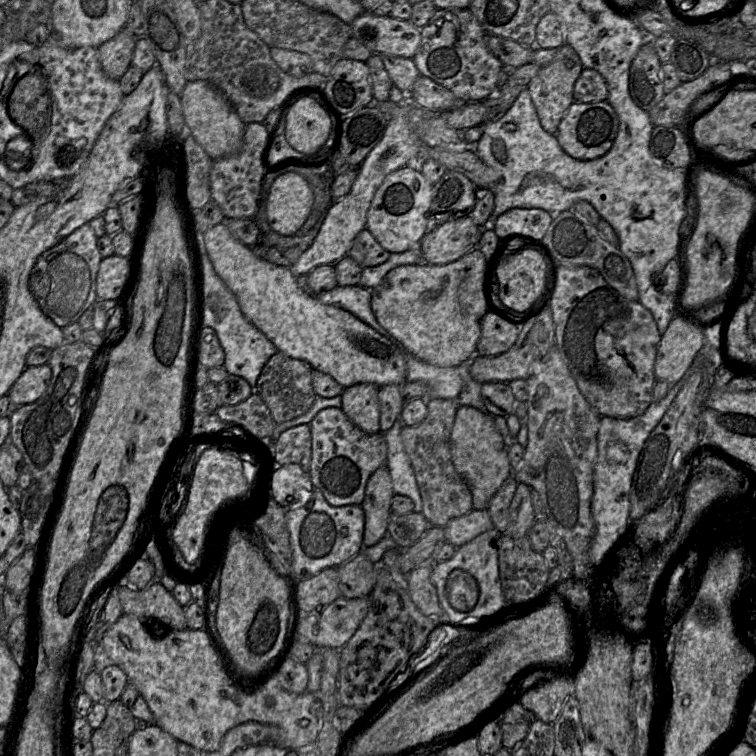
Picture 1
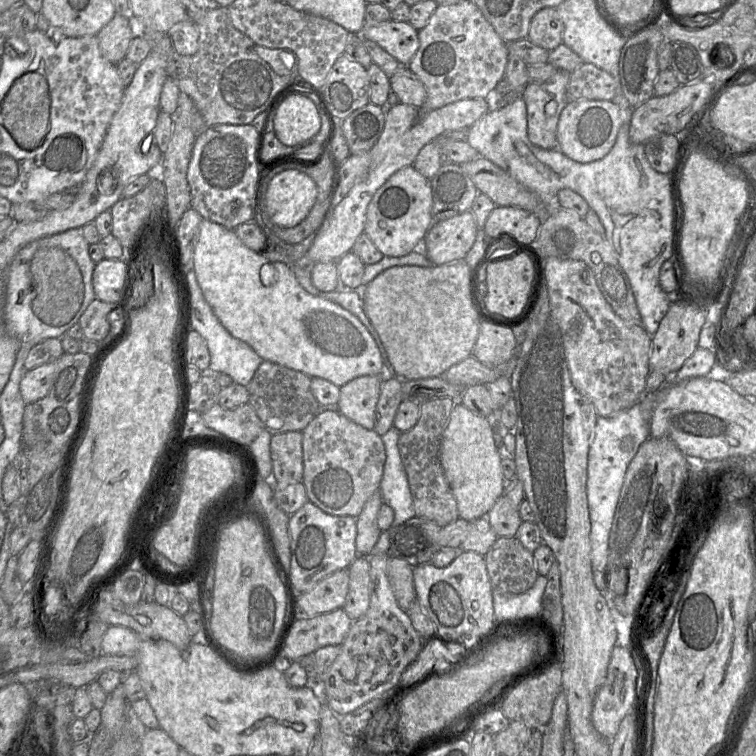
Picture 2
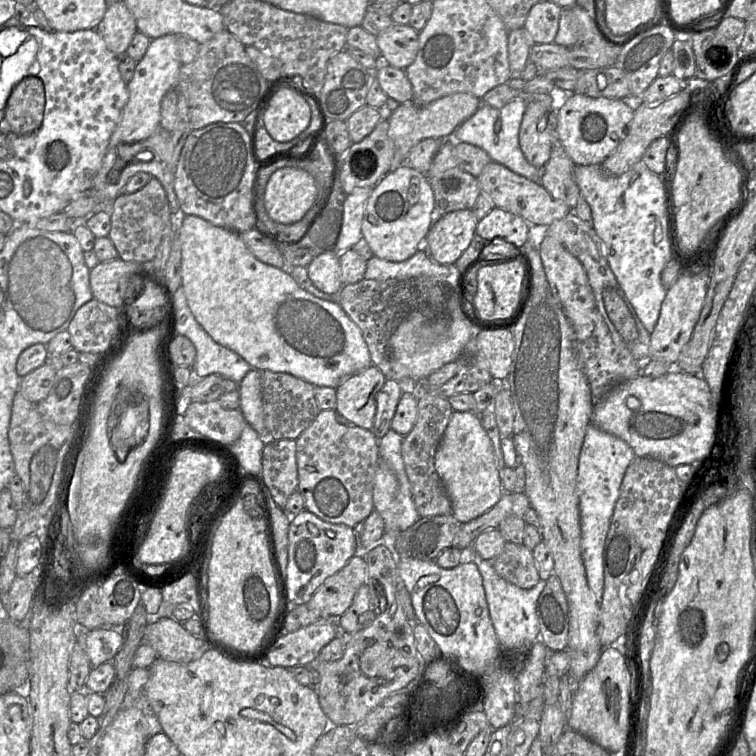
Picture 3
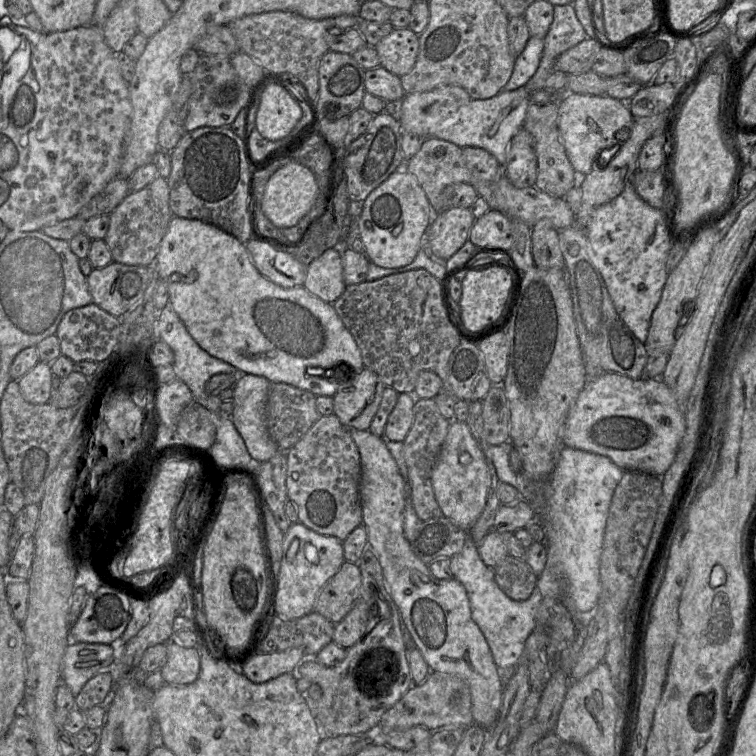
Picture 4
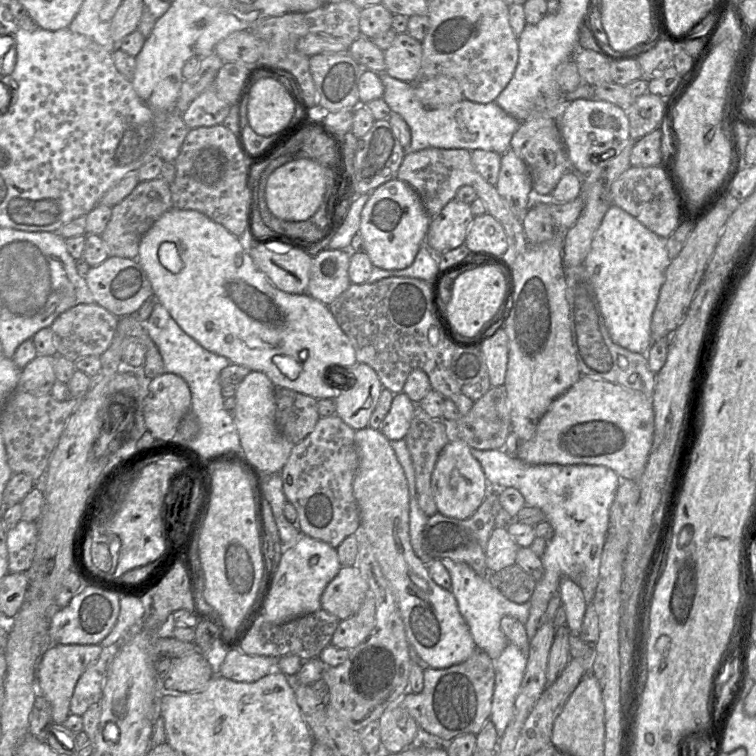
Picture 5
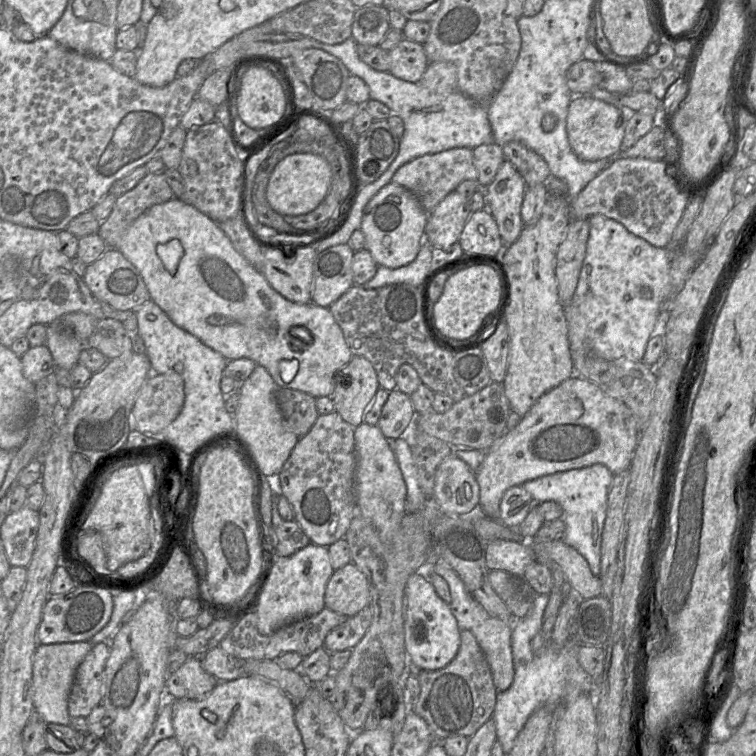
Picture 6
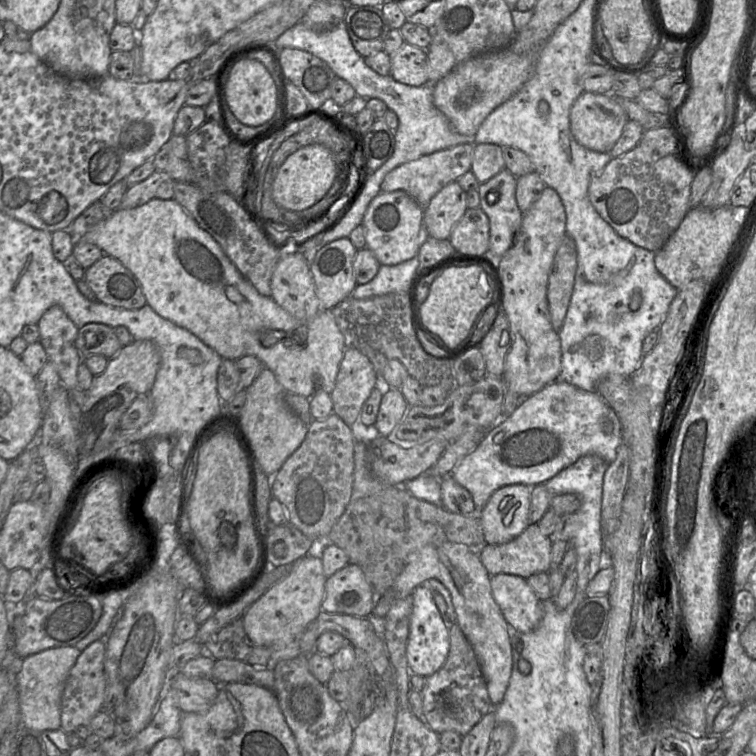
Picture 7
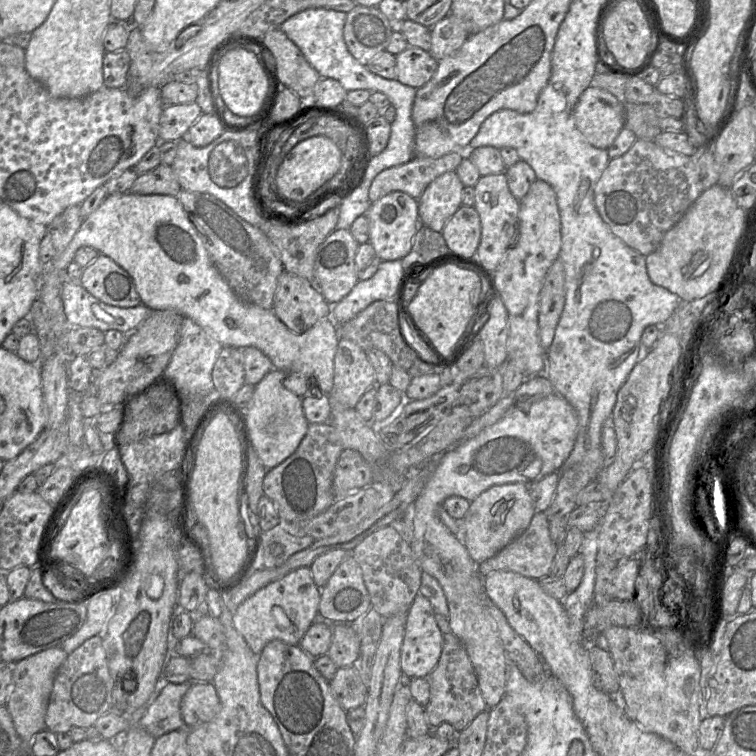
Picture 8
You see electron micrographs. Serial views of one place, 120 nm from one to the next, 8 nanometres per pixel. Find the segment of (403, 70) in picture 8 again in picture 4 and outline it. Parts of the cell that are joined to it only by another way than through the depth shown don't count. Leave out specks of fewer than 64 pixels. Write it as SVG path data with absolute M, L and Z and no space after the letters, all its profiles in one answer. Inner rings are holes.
M393 28L374 48L380 65L399 77L407 74L414 66L419 50L419 35L410 28Z

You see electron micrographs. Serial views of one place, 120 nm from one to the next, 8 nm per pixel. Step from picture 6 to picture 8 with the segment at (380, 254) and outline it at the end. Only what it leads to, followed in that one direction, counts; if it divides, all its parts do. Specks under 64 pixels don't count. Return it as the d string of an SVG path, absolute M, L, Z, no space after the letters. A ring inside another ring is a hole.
M391 192L373 202L366 215L369 243L382 261L401 260L408 255L419 226L418 200L404 192Z

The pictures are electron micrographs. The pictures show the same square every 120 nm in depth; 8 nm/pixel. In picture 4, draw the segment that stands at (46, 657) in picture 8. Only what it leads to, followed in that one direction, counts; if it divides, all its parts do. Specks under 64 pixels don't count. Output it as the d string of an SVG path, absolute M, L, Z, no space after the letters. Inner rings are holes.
M70 642L62 660L61 681L76 697L91 678L113 671L117 662L118 649L111 644Z

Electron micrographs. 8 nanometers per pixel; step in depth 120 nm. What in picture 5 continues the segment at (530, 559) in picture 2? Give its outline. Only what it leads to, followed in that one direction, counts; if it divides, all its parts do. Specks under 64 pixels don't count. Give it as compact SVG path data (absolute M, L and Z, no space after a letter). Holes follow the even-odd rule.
M517 563L496 572L496 587L507 599L517 604L530 601L536 583Z

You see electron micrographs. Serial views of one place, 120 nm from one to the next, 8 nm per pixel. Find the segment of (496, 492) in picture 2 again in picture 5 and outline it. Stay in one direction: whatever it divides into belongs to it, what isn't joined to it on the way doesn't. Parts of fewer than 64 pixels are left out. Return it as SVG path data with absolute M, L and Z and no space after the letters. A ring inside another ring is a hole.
M451 439L439 454L431 477L437 512L450 518L467 519L479 508L490 488L480 463L471 454L470 446L460 439Z

